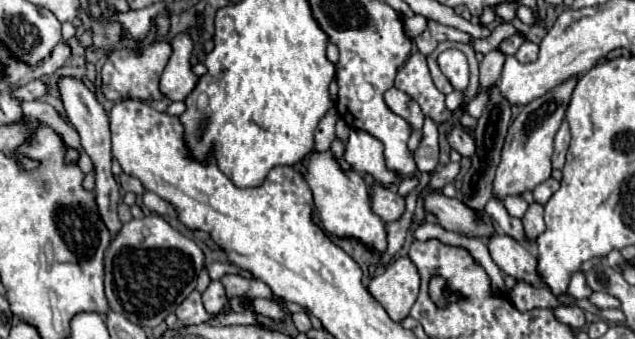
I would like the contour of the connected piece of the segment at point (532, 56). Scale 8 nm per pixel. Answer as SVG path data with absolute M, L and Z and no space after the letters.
M523 42L521 48L517 50L515 58L519 62L535 62L537 60L537 54L539 54L539 46L533 44L533 42Z

